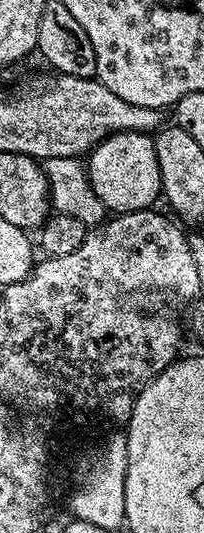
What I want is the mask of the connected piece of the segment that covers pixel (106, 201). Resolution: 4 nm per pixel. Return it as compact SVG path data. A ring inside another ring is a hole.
M122 131L116 135L111 135L108 139L103 139L90 151L85 166L93 193L100 198L108 212L145 211L154 204L151 202L155 198L157 200L160 198L163 189L161 185L161 169L157 165L155 140L150 134L141 131Z

